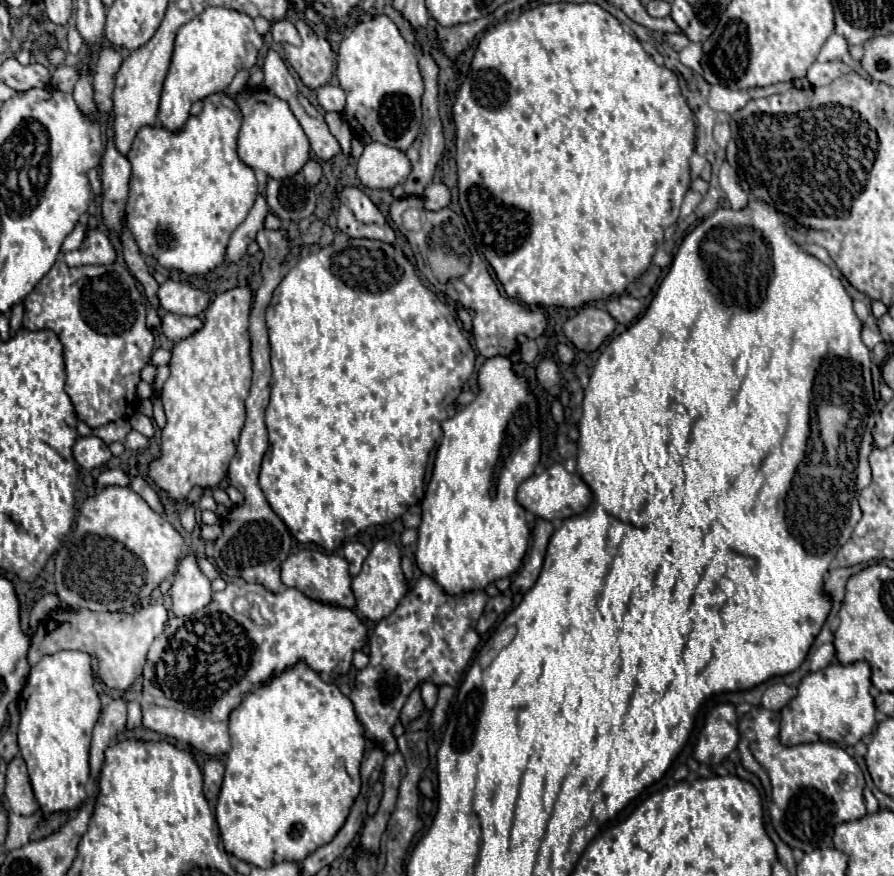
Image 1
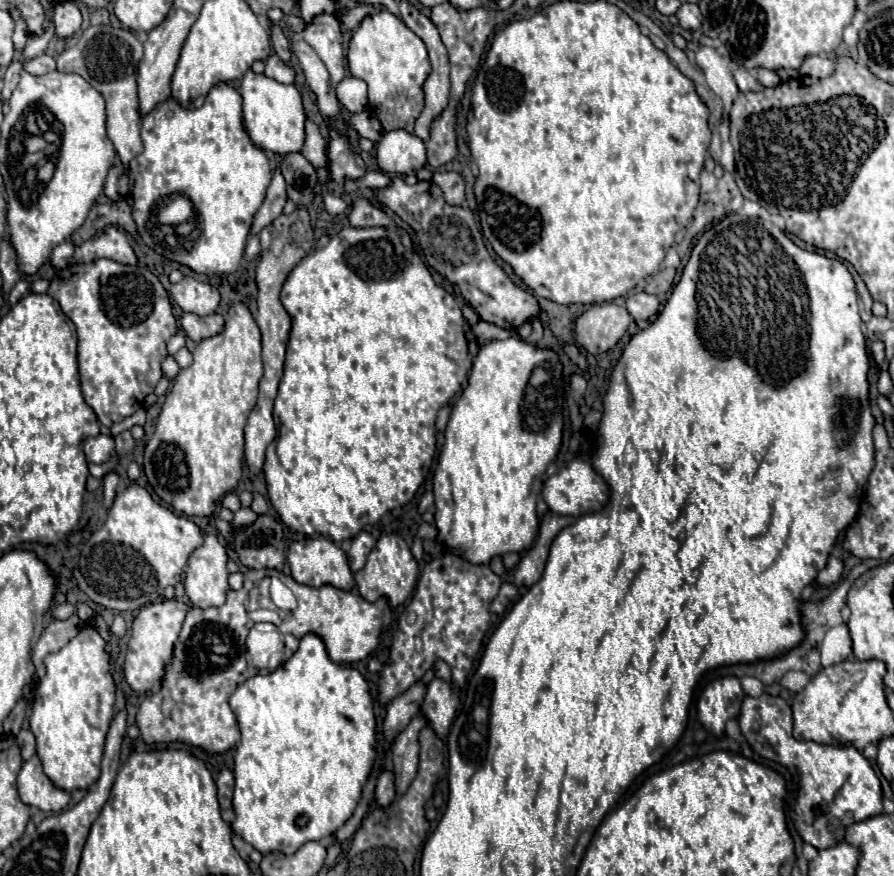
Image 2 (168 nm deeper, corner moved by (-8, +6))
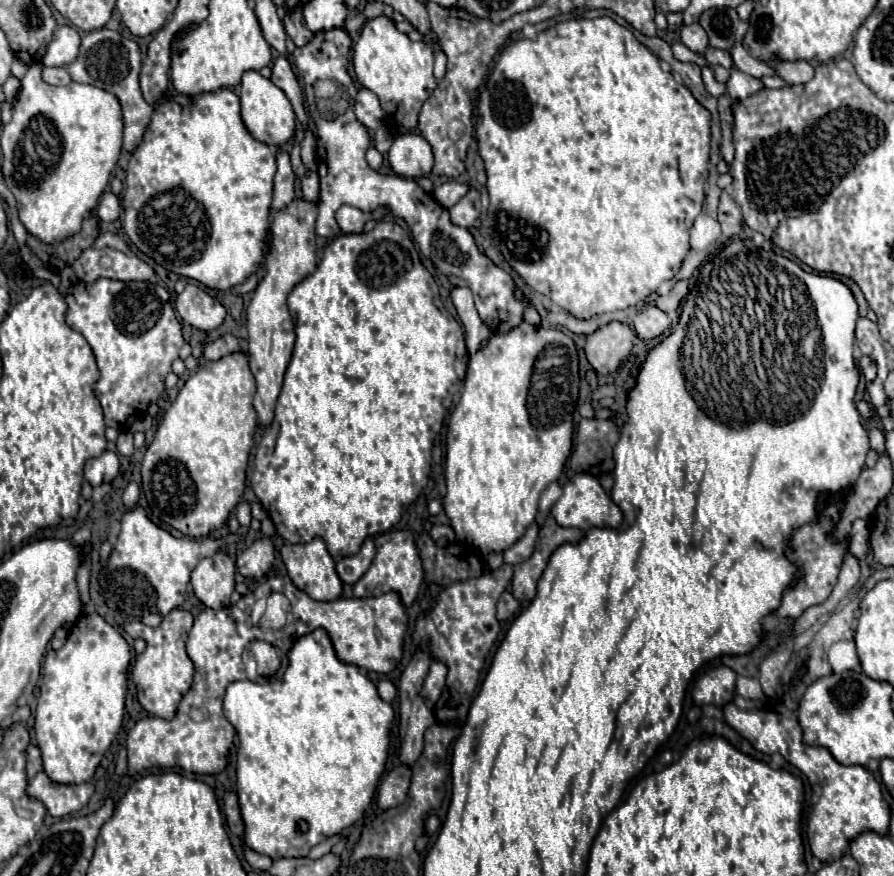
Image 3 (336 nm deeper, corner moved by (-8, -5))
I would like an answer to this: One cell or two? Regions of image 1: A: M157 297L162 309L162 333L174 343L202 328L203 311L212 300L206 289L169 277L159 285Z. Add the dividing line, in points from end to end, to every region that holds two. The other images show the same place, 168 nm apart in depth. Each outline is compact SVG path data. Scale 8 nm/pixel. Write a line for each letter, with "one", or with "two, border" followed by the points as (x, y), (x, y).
A: two, border (162, 311), (182, 314), (201, 316)

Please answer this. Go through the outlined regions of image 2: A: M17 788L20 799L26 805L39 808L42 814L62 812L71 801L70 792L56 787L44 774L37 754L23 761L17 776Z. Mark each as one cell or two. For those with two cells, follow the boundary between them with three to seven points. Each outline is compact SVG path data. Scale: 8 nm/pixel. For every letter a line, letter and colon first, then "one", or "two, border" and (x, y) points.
A: one

